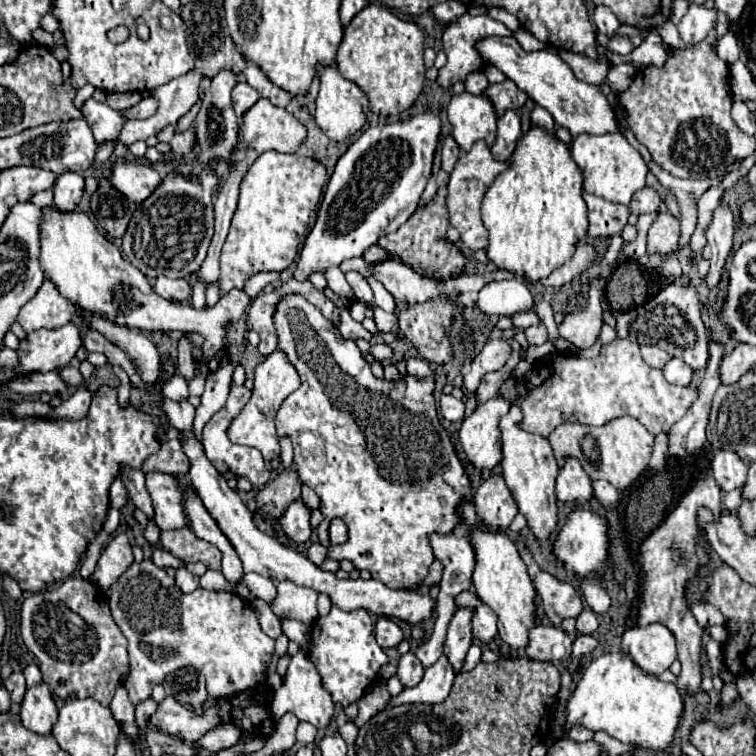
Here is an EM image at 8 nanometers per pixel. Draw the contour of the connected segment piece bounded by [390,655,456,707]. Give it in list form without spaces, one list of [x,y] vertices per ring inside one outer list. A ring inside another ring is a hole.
[[[442,655],[432,667],[426,669],[422,681],[416,687],[410,687],[392,699],[392,705],[400,705],[400,703],[442,703],[446,699],[446,695],[452,689],[454,683],[454,669],[450,667],[450,661],[446,659],[446,655]],[[408,691],[408,697],[406,697]]]

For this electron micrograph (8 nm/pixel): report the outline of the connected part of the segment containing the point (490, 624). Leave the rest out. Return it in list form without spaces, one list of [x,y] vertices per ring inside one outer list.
[[[478,601],[476,613],[472,619],[472,633],[482,645],[490,645],[498,637],[496,621],[498,621],[498,617],[494,615],[494,611],[490,607],[486,607],[482,601]]]

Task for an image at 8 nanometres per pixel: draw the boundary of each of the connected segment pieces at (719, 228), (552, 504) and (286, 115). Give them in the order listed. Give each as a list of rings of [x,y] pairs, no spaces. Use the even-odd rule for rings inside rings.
[[[722,201],[714,213],[712,213],[712,221],[710,225],[706,227],[706,239],[708,239],[708,245],[712,247],[712,267],[710,267],[710,273],[706,277],[706,283],[708,287],[714,287],[718,281],[720,281],[720,273],[724,269],[724,263],[726,263],[726,257],[732,249],[732,237],[734,237],[734,231],[736,231],[736,223],[734,223],[734,217],[732,217],[732,211],[730,207]]]
[[[512,407],[506,417],[500,419],[500,431],[502,431],[502,443],[504,443],[504,481],[508,491],[514,495],[514,501],[518,503],[518,511],[526,517],[528,529],[534,533],[538,541],[550,541],[550,535],[558,527],[558,505],[556,505],[556,493],[554,483],[558,477],[558,465],[552,455],[552,447],[548,439],[526,433],[518,427],[522,421],[522,413],[518,407]]]
[[[258,99],[256,105],[242,117],[242,141],[244,145],[252,147],[256,153],[264,151],[278,151],[278,153],[296,153],[298,147],[306,141],[306,127],[286,109],[272,105],[268,99]]]

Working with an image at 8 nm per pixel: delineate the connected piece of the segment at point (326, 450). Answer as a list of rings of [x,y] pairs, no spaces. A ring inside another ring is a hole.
[[[290,295],[278,303],[274,325],[278,331],[278,349],[288,357],[302,379],[302,385],[288,395],[276,413],[276,431],[278,437],[292,439],[294,469],[298,471],[300,481],[320,497],[324,521],[316,531],[320,543],[328,549],[328,559],[348,559],[356,569],[370,571],[372,579],[382,581],[390,589],[420,589],[428,577],[428,567],[434,561],[428,537],[432,533],[452,533],[460,521],[460,505],[474,501],[470,479],[436,415],[434,375],[420,379],[406,373],[398,381],[374,377],[370,363],[356,343],[346,343],[338,329],[300,295]],[[304,431],[310,431],[316,437],[322,445],[322,457],[326,459],[304,457],[298,443]],[[334,517],[346,519],[350,527],[350,537],[344,545],[332,545],[328,541],[328,523]]]

